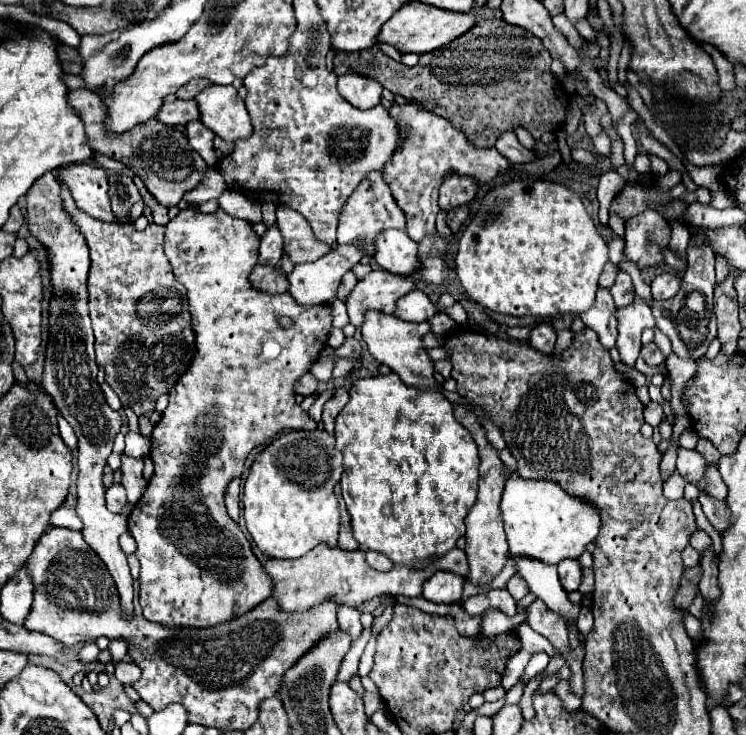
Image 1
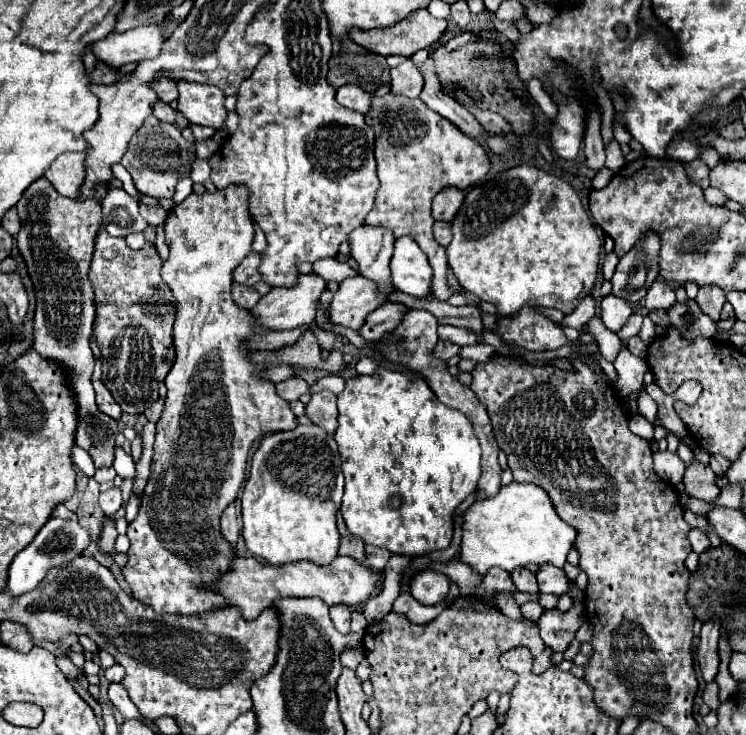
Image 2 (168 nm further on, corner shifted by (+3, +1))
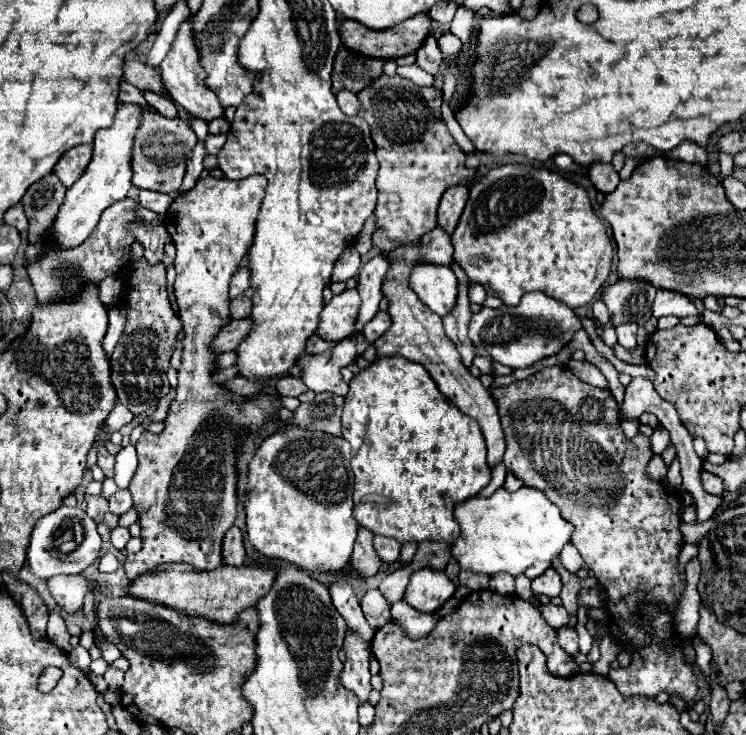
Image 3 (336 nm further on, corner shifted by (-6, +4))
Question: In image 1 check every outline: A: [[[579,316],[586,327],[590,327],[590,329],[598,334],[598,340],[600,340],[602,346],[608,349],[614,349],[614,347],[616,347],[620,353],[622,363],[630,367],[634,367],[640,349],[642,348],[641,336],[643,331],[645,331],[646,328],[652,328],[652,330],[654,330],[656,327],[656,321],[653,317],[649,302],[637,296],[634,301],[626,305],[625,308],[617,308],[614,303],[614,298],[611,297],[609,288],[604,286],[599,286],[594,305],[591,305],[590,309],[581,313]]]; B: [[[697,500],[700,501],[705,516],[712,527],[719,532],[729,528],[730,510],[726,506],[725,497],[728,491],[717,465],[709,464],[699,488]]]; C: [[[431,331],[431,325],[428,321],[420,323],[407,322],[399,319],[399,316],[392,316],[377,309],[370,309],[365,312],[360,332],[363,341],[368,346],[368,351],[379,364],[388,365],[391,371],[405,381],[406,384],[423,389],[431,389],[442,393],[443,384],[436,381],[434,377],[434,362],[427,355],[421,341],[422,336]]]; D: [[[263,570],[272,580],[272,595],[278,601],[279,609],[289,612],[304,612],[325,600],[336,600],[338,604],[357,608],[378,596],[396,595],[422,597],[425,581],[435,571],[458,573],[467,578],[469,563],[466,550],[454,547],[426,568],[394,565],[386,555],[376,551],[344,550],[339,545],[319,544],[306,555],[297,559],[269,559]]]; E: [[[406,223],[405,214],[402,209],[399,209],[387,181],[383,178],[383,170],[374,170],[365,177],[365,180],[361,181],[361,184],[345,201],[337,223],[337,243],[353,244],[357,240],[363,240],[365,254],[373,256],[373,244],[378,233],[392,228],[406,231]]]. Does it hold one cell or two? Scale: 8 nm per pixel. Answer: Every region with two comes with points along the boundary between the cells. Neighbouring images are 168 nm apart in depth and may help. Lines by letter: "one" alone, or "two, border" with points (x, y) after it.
A: two, border (617, 308), (616, 327), (616, 346)
B: two, border (700, 486), (710, 495), (724, 500)
C: one
D: two, border (365, 550), (365, 561), (377, 570), (390, 570), (394, 565)
E: one

